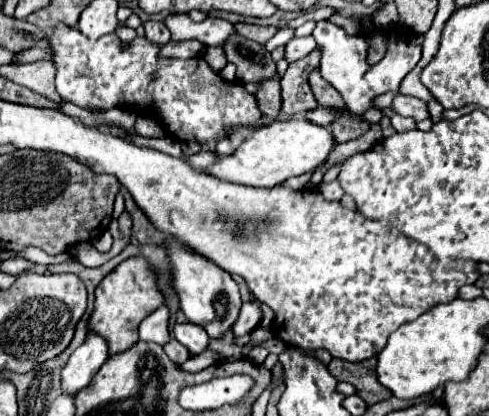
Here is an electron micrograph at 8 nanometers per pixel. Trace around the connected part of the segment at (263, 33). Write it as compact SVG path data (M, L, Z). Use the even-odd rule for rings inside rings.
M241 25L237 33L243 35L243 37L247 37L247 39L251 39L251 41L265 43L265 41L269 41L277 33L277 27L261 27L261 25L253 25L251 27L251 25Z

